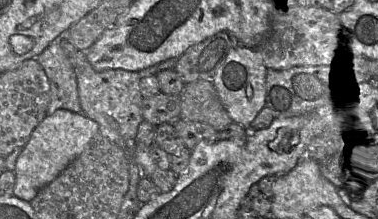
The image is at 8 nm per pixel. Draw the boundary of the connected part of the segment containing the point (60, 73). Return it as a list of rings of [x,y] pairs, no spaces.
[[[62,38],[54,40],[36,60],[50,85],[48,114],[60,109],[82,113],[76,75],[72,61],[62,46]]]

